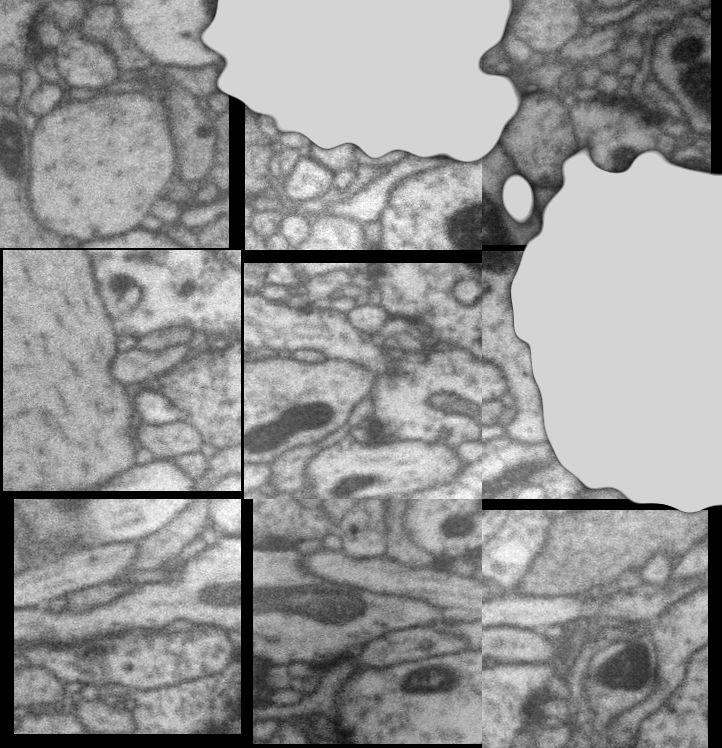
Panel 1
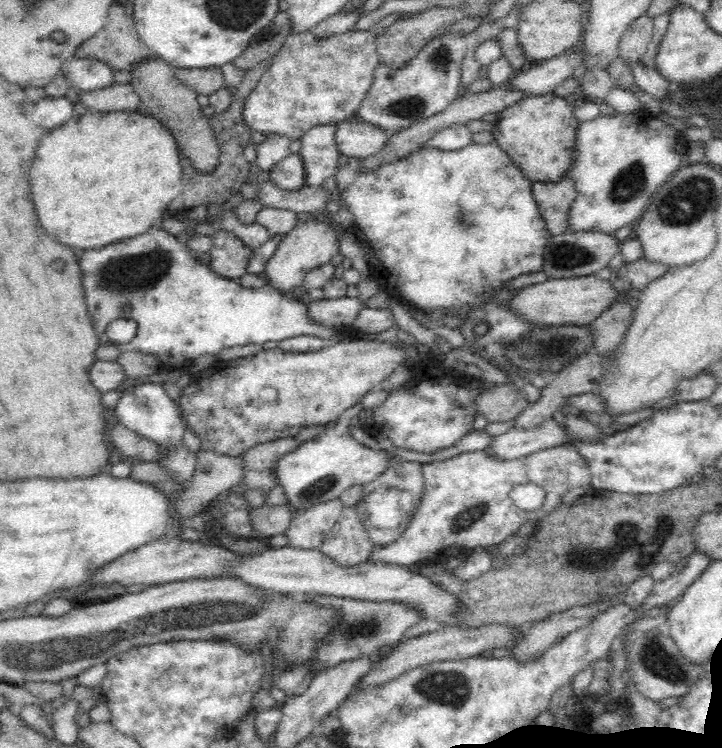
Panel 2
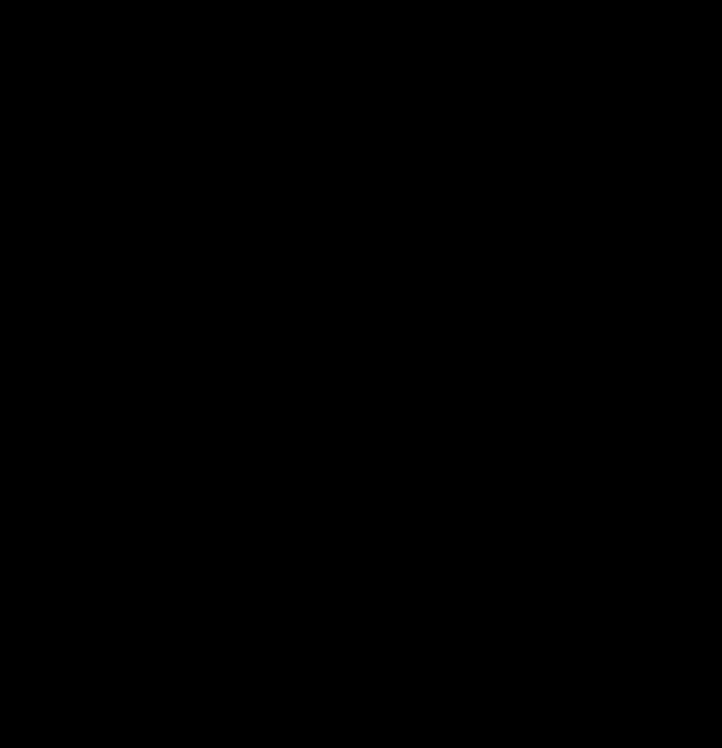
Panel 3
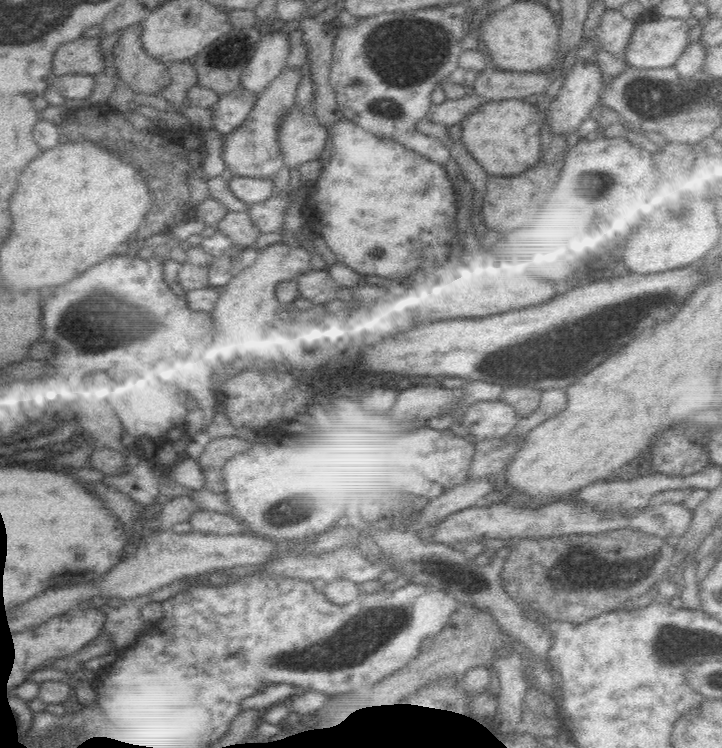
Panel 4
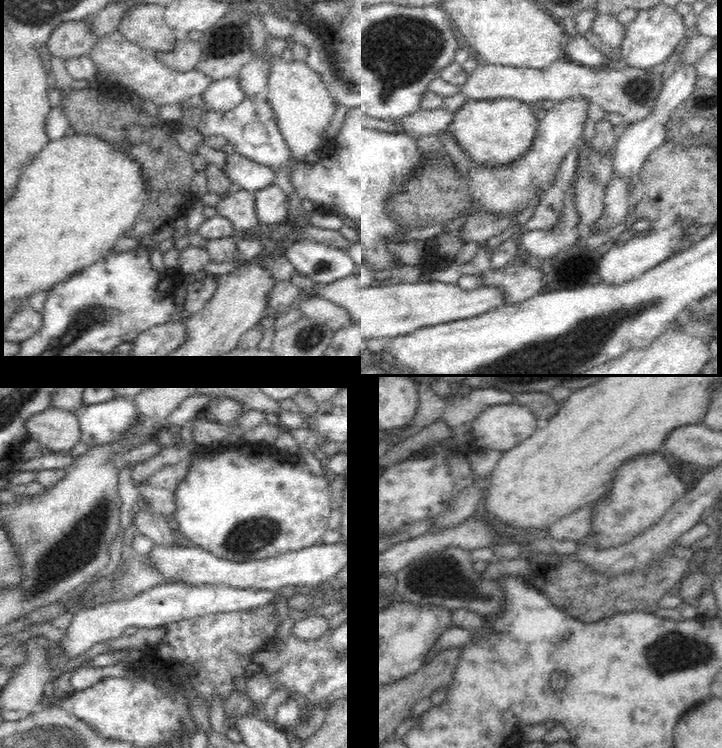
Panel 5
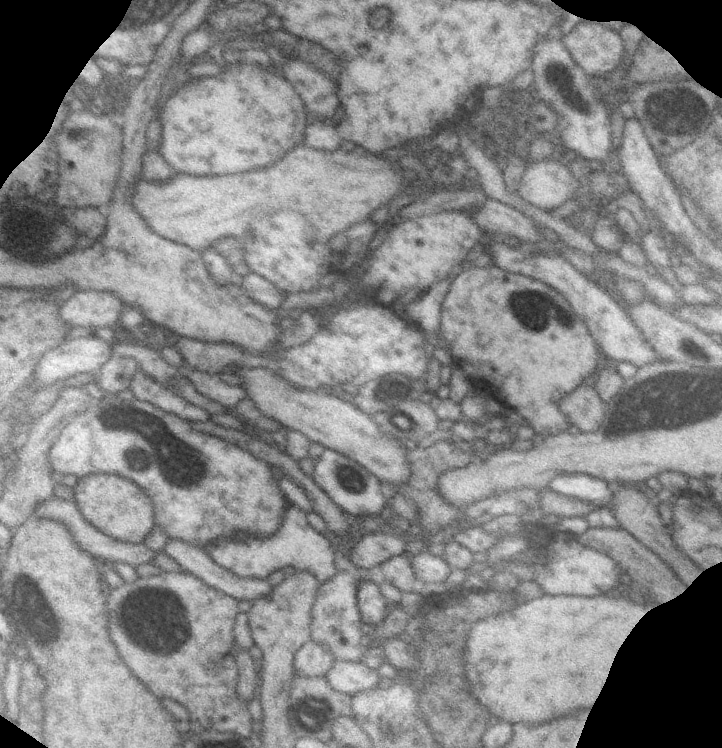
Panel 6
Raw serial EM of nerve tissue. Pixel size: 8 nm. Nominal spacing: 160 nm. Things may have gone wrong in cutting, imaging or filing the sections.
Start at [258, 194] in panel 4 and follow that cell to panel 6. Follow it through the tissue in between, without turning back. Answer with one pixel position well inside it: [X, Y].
[371, 604]

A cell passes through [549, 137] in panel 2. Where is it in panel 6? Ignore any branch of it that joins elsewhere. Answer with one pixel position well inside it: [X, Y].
[121, 509]

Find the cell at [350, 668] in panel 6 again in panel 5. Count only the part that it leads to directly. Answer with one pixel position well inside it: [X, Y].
[224, 95]

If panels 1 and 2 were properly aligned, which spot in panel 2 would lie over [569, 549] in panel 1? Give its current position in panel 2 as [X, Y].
[584, 538]

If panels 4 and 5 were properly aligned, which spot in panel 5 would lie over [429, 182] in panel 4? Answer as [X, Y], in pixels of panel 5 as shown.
[433, 179]

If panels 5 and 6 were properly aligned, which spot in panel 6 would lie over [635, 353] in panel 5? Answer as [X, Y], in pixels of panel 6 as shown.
[118, 233]

